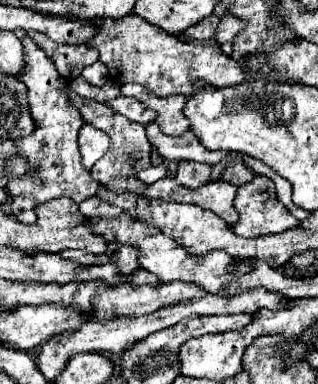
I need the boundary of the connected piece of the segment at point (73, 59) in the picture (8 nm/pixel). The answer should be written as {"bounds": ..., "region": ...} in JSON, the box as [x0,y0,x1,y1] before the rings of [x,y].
{"bounds":[30,31,98,79],"region":[[[30,31],[30,37],[38,43],[38,47],[46,51],[46,55],[54,61],[58,73],[62,73],[62,77],[66,79],[80,77],[84,67],[98,61],[98,51],[94,51],[92,47],[84,43],[76,43],[76,45],[62,43],[60,45],[60,43],[54,43],[48,35],[38,33],[38,31]]]}

